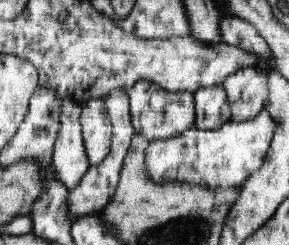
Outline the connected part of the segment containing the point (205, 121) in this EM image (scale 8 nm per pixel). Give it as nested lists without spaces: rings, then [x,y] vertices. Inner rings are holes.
[[[223,84],[202,88],[193,94],[196,128],[212,131],[231,120],[230,100]]]

